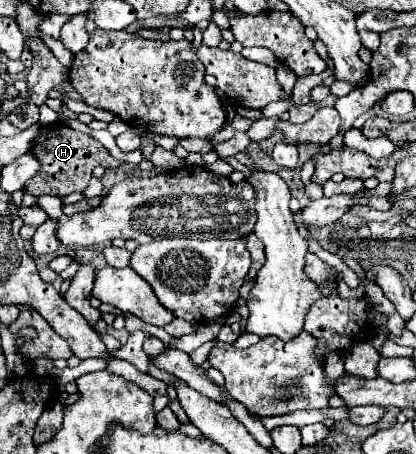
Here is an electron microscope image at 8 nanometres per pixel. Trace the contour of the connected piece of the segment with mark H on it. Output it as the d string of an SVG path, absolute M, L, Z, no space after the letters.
M53 123L53 125L43 125L41 127L41 135L37 139L37 143L31 147L33 155L37 155L37 159L41 159L41 171L29 179L25 183L25 191L39 197L39 195L57 195L57 197L65 197L73 191L85 191L89 179L91 179L91 171L101 163L103 155L103 147L97 139L93 139L91 135L73 131L71 127Z

